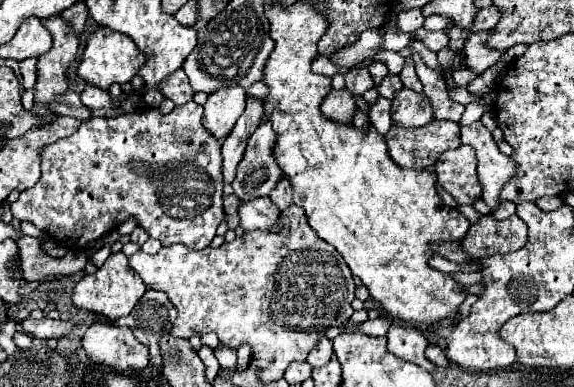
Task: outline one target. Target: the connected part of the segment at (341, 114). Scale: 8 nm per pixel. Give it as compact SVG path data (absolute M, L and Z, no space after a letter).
M343 89L343 91L333 91L329 93L329 99L325 99L323 107L323 115L337 121L337 123L351 123L353 111L357 109L355 105L355 97Z

